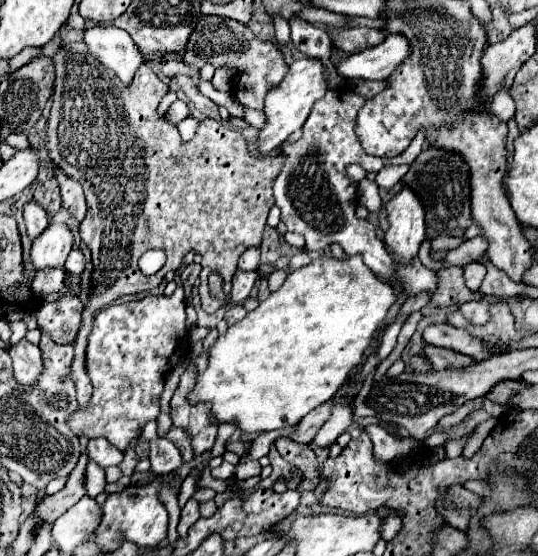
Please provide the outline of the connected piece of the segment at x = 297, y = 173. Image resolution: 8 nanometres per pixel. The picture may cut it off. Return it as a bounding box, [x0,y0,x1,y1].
[274,88,438,296]

